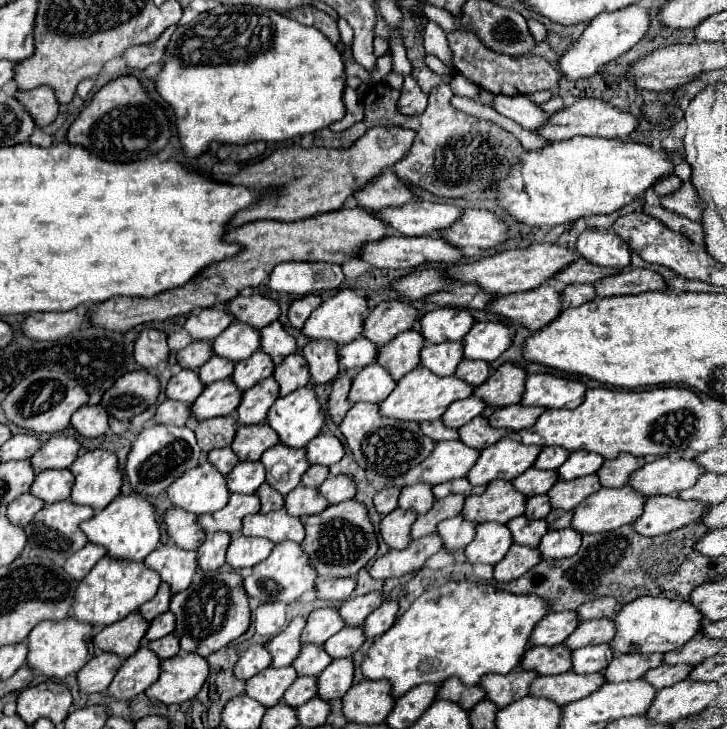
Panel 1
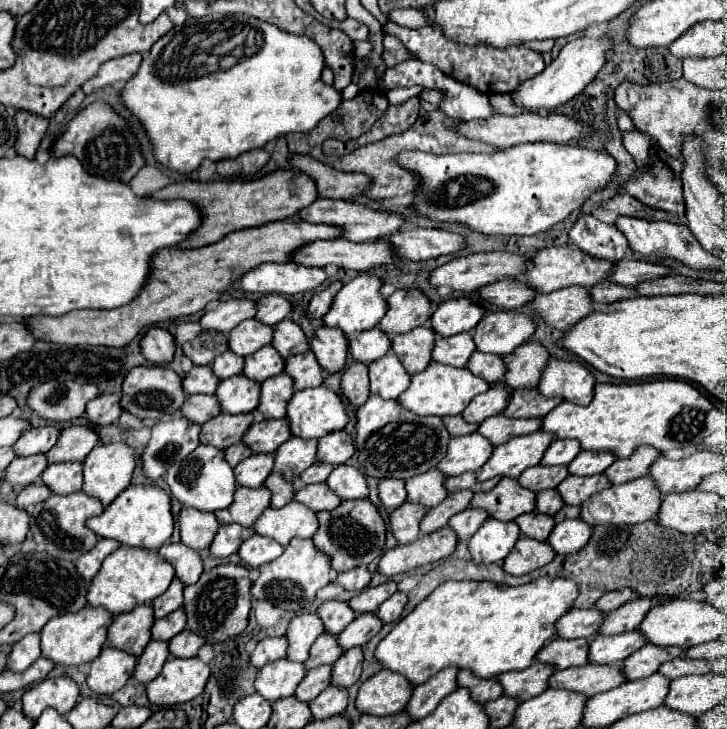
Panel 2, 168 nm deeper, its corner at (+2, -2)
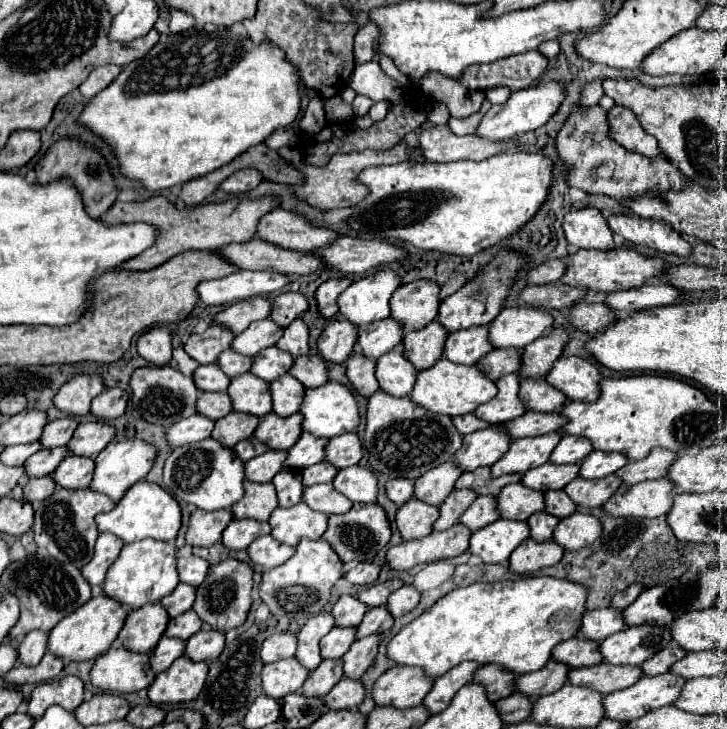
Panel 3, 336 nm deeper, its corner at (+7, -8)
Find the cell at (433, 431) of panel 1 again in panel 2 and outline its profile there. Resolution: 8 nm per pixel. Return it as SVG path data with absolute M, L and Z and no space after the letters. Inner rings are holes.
M447 416L447 418L443 418L443 424L451 436L465 436L465 434L475 432L475 428L477 428L475 424L463 422L461 416Z

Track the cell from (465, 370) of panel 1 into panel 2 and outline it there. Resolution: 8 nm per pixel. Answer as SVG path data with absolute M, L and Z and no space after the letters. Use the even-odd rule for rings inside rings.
M483 352L471 354L471 358L467 362L467 370L471 370L475 376L483 378L489 384L503 380L503 374L505 374L503 358L497 354L483 354Z

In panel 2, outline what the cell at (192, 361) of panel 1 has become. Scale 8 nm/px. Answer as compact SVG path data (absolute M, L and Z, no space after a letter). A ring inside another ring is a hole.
M201 332L195 340L183 344L183 354L195 364L205 366L211 364L215 356L227 350L227 336L221 332Z

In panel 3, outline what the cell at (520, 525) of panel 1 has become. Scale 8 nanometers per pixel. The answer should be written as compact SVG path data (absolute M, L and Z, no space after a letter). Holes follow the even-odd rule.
M536 512L528 520L528 524L530 524L530 538L532 540L538 540L538 542L552 540L552 532L554 532L554 528L556 528L558 522L560 522L560 518L552 516L552 514Z

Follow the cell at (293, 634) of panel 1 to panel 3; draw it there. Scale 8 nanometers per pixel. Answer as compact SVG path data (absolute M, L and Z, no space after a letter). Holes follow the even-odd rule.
M322 612L318 616L312 616L302 626L302 630L298 632L298 652L296 652L296 658L308 670L314 670L322 662L320 646L318 644L320 644L320 638L326 636L334 626L336 626L334 616L328 614L328 612Z

